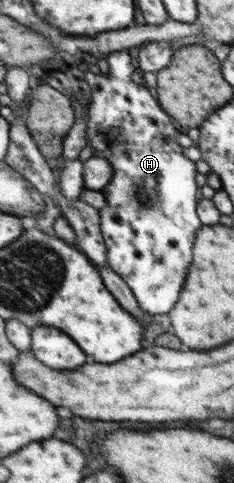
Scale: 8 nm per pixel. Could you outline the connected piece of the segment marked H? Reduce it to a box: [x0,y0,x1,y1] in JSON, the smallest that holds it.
[85,50,203,314]

